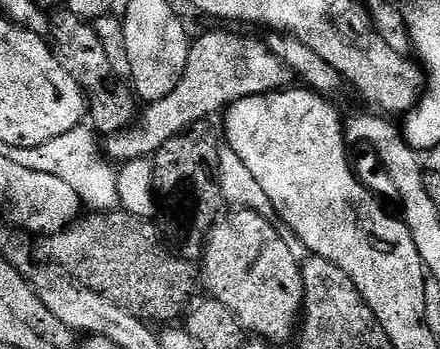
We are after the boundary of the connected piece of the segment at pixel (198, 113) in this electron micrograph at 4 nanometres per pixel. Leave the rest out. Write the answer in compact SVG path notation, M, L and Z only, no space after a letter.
M207 31L198 40L192 42L191 52L183 70L181 81L165 97L155 103L147 103L141 118L134 125L126 127L115 135L106 136L105 154L116 164L133 163L136 159L154 156L155 152L165 145L177 133L189 129L194 123L204 122L208 117L226 112L227 108L239 99L254 95L267 95L270 91L282 91L290 88L293 83L293 72L285 60L271 52L270 42L254 39L251 35L238 35L235 31Z

